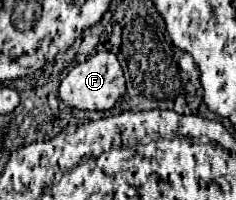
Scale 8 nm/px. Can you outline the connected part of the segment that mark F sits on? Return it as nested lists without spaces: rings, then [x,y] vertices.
[[[111,51],[95,53],[93,57],[75,65],[59,85],[59,97],[65,105],[75,107],[75,109],[89,109],[89,111],[107,111],[107,109],[111,109],[123,93],[125,93],[123,69],[117,61],[115,53],[111,53]]]

